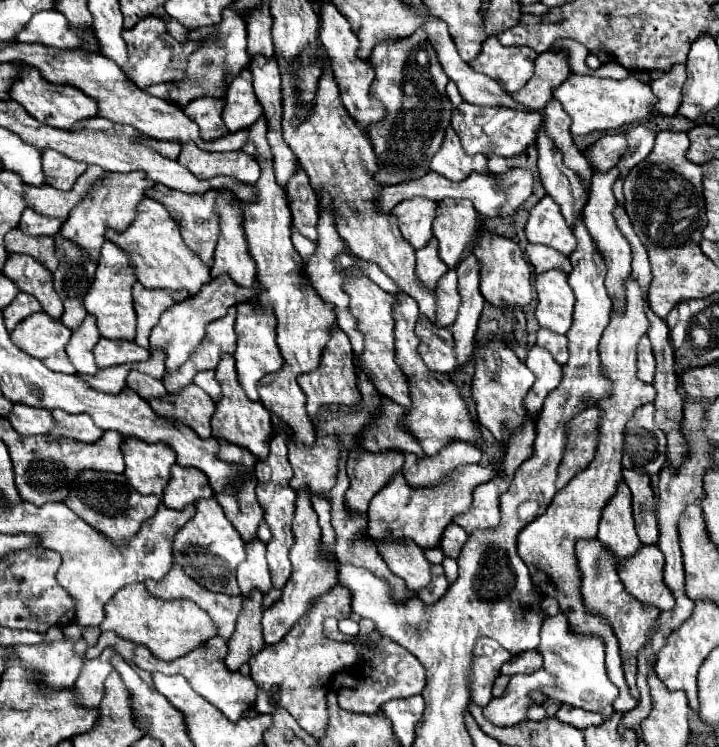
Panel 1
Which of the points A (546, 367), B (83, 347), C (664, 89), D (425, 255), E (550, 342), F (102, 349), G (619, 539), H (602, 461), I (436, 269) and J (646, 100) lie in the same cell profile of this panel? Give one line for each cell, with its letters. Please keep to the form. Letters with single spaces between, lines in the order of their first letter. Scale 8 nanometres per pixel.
A
B
C
D I
E
F
G
H
J

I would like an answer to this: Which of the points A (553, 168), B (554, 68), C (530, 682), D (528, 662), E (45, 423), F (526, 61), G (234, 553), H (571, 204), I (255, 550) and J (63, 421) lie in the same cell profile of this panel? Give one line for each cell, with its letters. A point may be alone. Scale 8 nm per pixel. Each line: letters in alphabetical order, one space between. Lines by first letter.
A H
B
C
D
E
F
G
I
J

